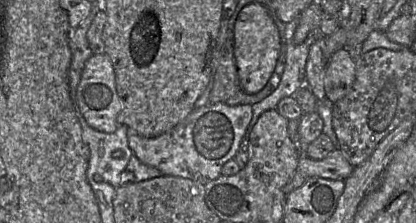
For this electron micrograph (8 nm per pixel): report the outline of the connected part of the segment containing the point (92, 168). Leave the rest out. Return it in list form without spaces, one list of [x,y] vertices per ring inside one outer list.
[[[78,114],[83,139],[89,147],[90,158],[87,175],[94,178],[96,173],[114,187],[120,184],[121,174],[126,170],[133,155],[128,143],[128,127],[119,125],[115,132],[105,133],[88,125],[82,114]]]

